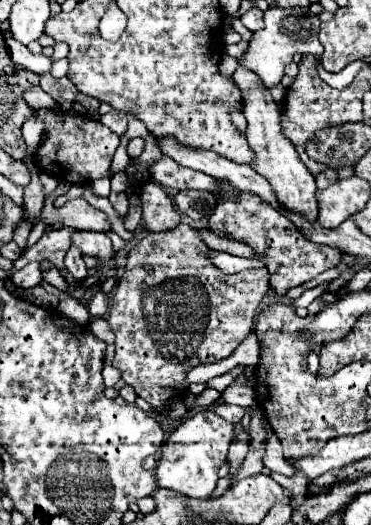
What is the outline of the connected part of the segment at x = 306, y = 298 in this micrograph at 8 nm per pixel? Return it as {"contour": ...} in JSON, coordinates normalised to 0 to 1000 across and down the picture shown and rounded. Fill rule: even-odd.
{"contour":[[[871,539],[857,547],[825,552],[809,566],[792,571],[795,585],[827,587],[846,570],[868,562],[884,547],[887,539]]]}

